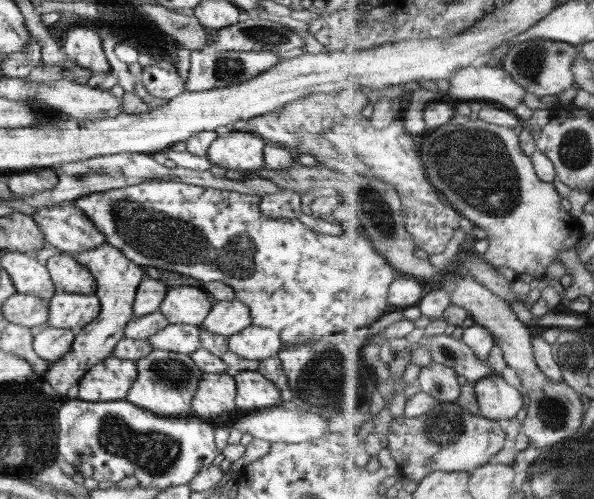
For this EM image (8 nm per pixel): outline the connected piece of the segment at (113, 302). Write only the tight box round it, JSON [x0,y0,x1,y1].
[42,243,148,396]

